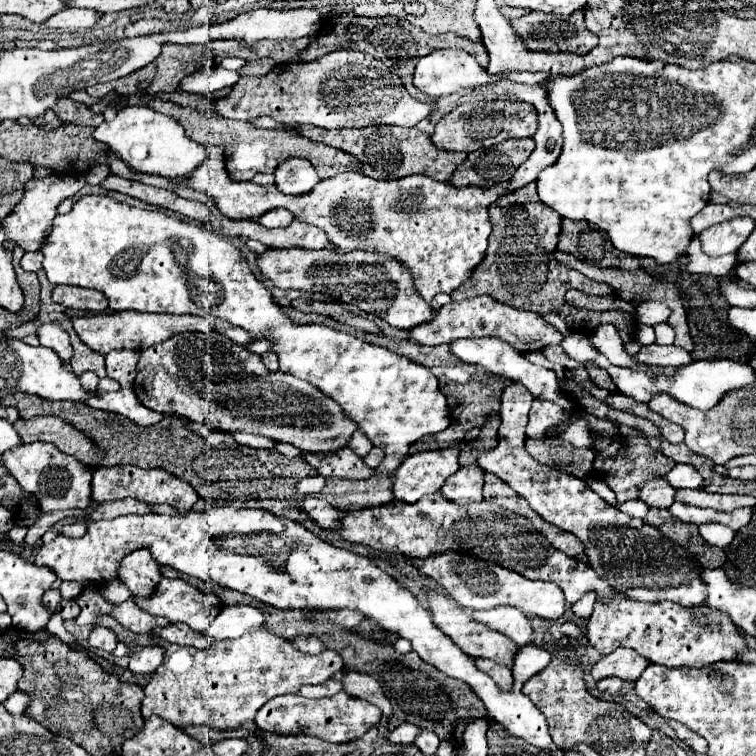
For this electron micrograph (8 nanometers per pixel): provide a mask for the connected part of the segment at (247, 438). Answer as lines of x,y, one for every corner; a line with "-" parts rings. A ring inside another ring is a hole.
233,434
233,438
239,442
239,444
245,444
249,448
275,448
277,442
269,440
269,438
263,438
263,436
253,436
253,434

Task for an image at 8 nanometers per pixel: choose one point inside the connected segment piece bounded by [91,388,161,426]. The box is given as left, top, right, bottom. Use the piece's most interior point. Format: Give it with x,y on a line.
124,401

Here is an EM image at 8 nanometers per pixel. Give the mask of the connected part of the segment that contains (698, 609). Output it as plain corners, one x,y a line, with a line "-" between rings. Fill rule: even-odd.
623,594
613,600
597,600
587,622
587,640
601,654
613,652
619,646
637,650
653,664
667,668
705,668
715,662
735,662
739,652
747,650
743,632
737,630
727,612
709,608
707,604
685,608
675,602
639,602

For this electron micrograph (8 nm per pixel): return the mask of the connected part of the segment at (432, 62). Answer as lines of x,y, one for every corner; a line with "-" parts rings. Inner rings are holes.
433,50
431,54
423,56
417,62
415,68
415,76
413,76
413,84
425,92
431,98
439,98
445,94
453,94
459,88
471,88
471,86
481,86
487,84
491,80
497,80
495,76
489,76
471,54
467,54
465,50

